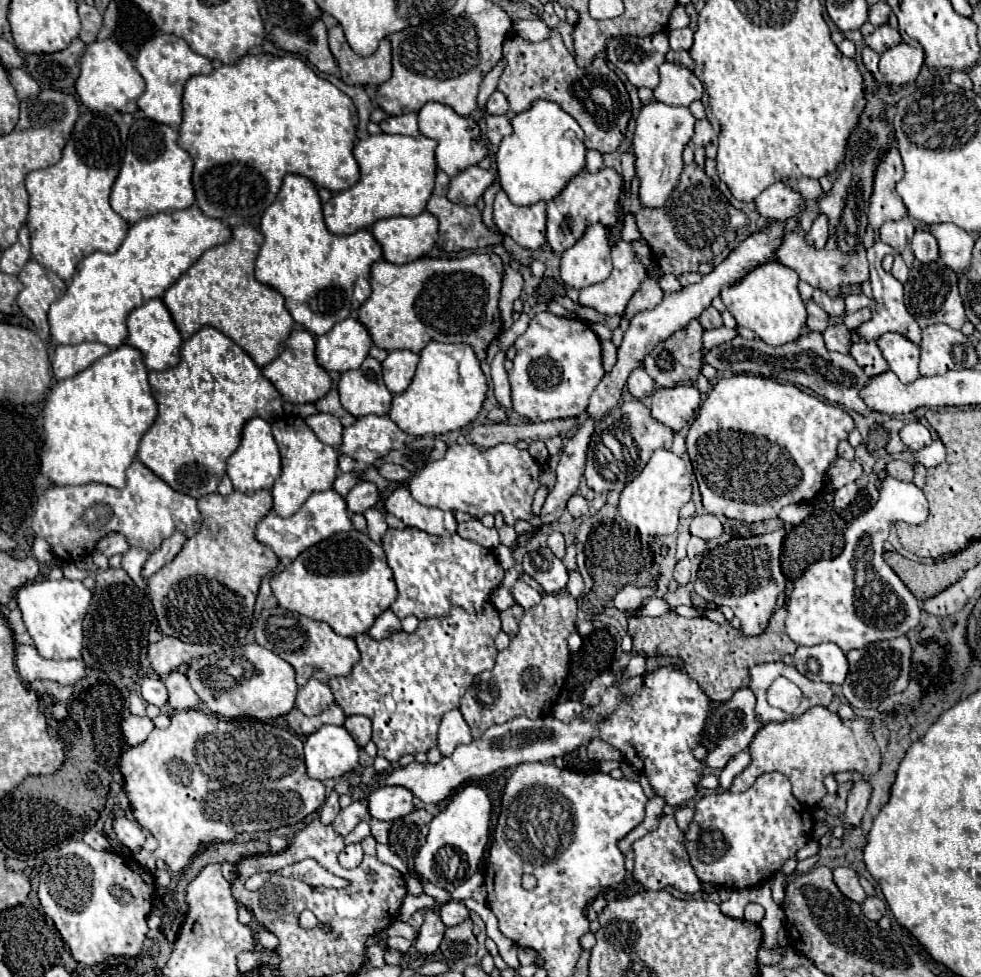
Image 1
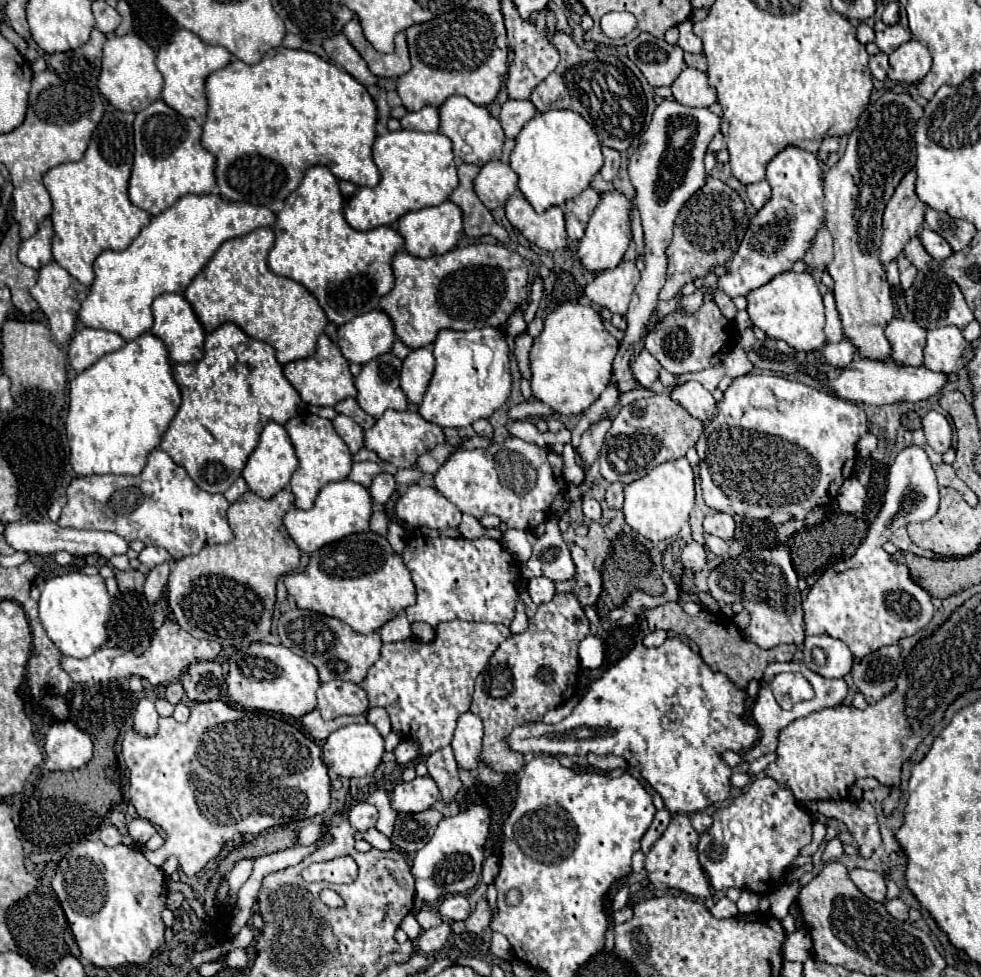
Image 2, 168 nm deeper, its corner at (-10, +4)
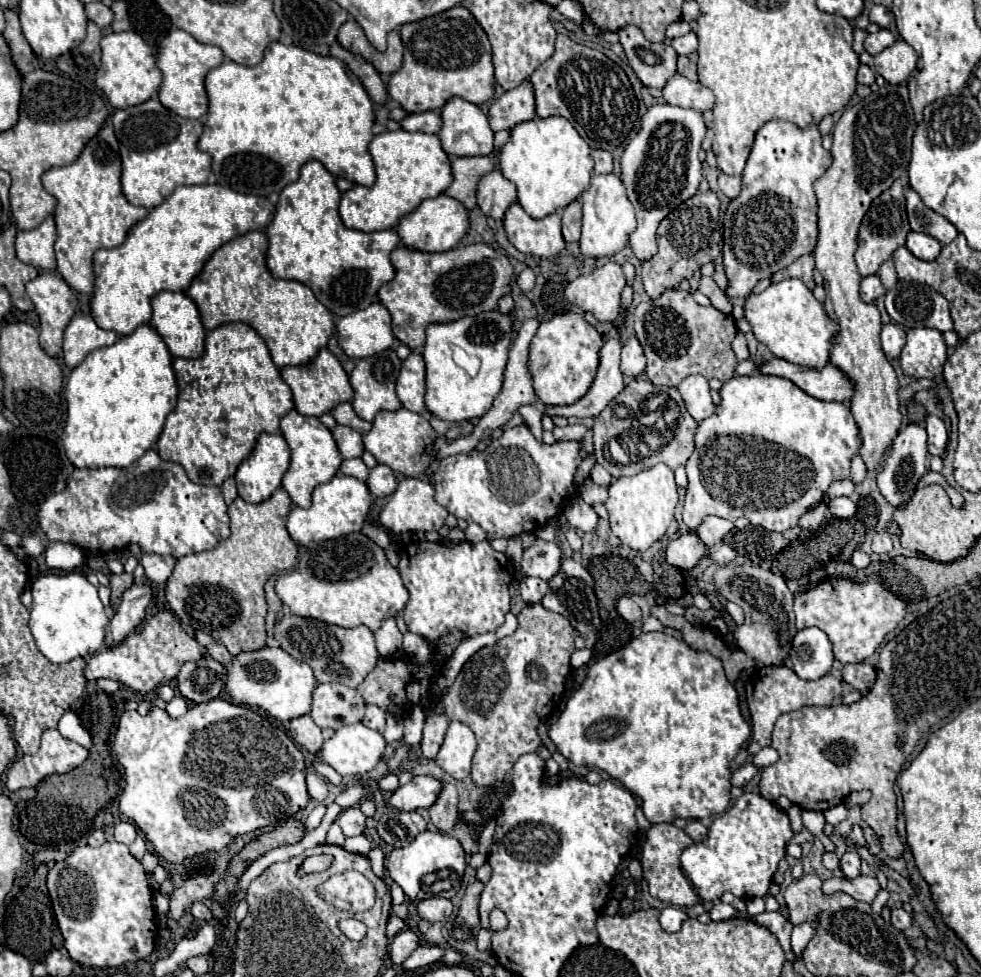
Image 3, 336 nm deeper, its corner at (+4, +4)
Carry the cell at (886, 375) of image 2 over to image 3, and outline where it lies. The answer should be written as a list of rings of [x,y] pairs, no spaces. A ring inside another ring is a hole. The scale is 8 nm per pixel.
[[[771,357],[767,361],[759,359],[757,371],[761,375],[785,377],[815,399],[849,403],[849,383],[845,383],[845,375],[841,375],[841,371],[837,371],[837,367],[833,367],[831,363],[825,365],[821,371],[817,371],[793,365],[779,357]]]

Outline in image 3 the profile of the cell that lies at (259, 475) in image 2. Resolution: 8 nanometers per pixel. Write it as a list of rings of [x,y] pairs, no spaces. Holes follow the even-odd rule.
[[[263,433],[257,439],[257,445],[253,449],[253,455],[249,459],[245,459],[239,465],[237,473],[235,473],[239,497],[245,499],[247,503],[263,503],[265,499],[269,499],[281,487],[281,479],[283,479],[289,463],[291,463],[291,449],[289,449],[287,441],[283,439],[283,435]]]

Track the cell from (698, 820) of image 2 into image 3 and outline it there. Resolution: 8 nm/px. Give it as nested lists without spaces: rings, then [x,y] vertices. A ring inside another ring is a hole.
[[[689,821],[687,827],[685,827],[685,833],[695,841],[695,843],[701,843],[707,839],[707,827],[701,823],[701,821]]]

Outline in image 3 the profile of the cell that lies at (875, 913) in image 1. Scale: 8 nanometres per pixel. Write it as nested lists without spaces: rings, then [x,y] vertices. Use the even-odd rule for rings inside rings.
[[[891,909],[891,921],[893,921],[893,927],[899,929],[899,931],[905,931],[913,925],[913,915],[907,913],[905,909]]]

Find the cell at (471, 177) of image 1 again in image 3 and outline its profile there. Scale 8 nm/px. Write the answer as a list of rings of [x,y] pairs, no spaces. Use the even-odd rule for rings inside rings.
[[[491,171],[481,179],[477,191],[477,205],[487,217],[503,219],[505,211],[513,203],[517,203],[517,189],[501,175],[501,171]]]

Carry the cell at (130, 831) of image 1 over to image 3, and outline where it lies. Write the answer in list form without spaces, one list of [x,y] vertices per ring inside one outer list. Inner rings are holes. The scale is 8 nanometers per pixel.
[[[121,821],[121,823],[115,825],[115,841],[117,841],[117,843],[131,845],[131,843],[135,841],[135,837],[137,837],[137,829],[135,829],[131,823]]]

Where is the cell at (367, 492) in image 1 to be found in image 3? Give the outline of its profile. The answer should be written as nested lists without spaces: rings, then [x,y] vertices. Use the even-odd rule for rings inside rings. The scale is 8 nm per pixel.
[[[377,465],[375,469],[371,469],[367,485],[369,485],[369,491],[373,493],[373,497],[387,497],[397,489],[395,471],[387,465]]]

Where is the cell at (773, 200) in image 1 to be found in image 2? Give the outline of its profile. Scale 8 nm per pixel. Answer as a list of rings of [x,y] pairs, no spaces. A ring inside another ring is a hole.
[[[759,181],[757,185],[753,183],[747,187],[747,195],[749,195],[753,207],[761,209],[771,199],[771,185],[767,181]]]

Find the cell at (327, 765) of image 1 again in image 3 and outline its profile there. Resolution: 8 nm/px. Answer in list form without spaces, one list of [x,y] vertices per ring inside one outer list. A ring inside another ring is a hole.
[[[355,723],[335,731],[335,735],[325,741],[321,757],[339,775],[353,777],[373,771],[385,753],[385,747],[387,741],[379,731]]]

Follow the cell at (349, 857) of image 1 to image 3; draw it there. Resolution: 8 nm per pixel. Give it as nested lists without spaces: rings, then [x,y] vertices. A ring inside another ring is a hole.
[[[357,835],[357,837],[349,837],[349,839],[345,841],[343,849],[345,849],[345,851],[349,851],[349,853],[369,855],[369,851],[371,851],[371,843],[367,841],[367,837],[365,837],[365,835]]]

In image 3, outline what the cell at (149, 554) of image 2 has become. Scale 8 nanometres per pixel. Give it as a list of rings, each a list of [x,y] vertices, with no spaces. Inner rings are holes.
[[[143,555],[141,557],[141,565],[145,567],[147,579],[153,581],[153,583],[161,583],[161,585],[171,577],[171,573],[175,569],[175,561],[177,559],[171,557],[171,555],[167,555],[167,557],[161,557],[161,555]]]

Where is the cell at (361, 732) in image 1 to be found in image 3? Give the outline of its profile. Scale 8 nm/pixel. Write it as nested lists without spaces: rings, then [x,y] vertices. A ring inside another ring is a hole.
[[[367,705],[367,713],[365,713],[365,719],[363,719],[363,725],[371,727],[371,729],[377,729],[377,731],[383,731],[385,729],[385,719],[387,719],[387,711],[377,707],[377,705]]]

